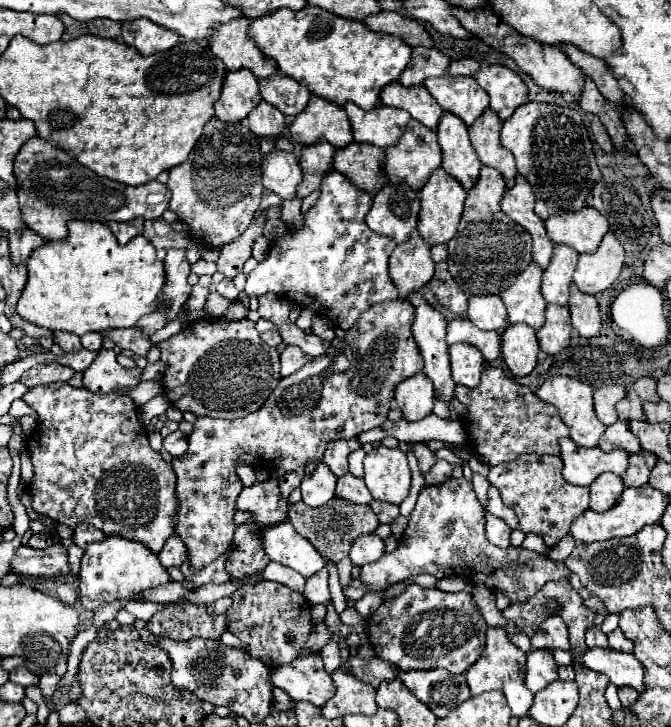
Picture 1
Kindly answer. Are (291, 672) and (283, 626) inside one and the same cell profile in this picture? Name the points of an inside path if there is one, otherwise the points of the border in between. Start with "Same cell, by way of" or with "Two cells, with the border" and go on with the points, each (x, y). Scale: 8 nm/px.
Two cells, with the border (270, 668), (280, 666), (281, 664), (291, 663), (297, 657), (297, 654), (302, 653)

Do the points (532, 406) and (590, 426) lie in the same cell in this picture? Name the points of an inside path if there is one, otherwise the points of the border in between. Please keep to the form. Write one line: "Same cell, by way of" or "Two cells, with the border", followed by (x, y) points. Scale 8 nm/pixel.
Two cells, with the border (534, 392), (538, 399), (556, 407), (564, 425), (570, 429), (569, 438)

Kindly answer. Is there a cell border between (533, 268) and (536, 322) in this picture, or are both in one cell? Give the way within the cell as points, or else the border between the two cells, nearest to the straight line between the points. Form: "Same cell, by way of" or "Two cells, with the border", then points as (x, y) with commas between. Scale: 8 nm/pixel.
Same cell, by way of (534, 295)

